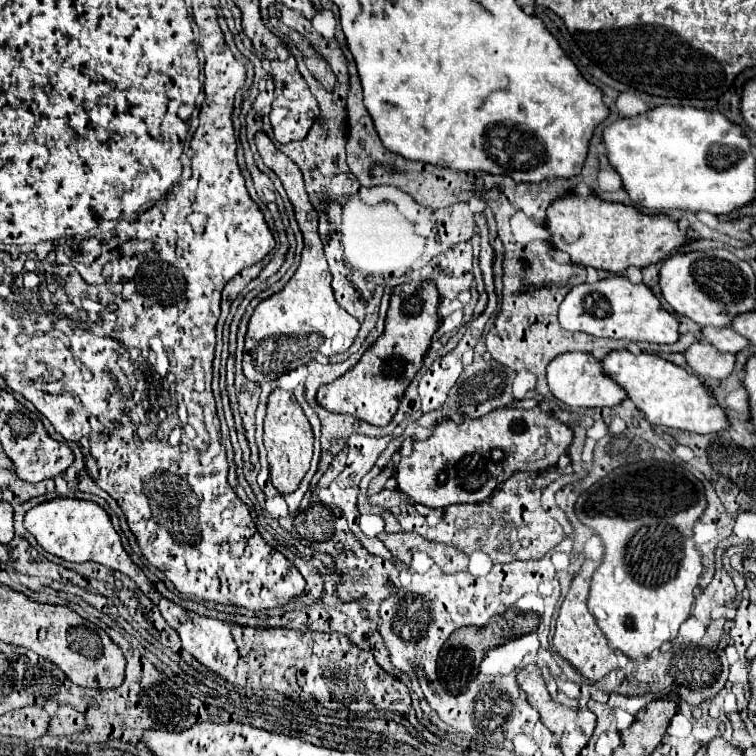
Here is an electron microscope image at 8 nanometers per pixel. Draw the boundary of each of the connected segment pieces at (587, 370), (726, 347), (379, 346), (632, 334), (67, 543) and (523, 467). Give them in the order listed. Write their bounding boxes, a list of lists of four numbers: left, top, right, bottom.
[[547,353,627,409],[701,327,749,353],[315,283,439,427],[559,275,679,343],[23,497,145,581],[395,407,571,509]]

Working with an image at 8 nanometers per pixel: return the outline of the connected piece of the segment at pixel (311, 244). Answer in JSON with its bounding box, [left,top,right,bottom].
[243,131,359,383]

